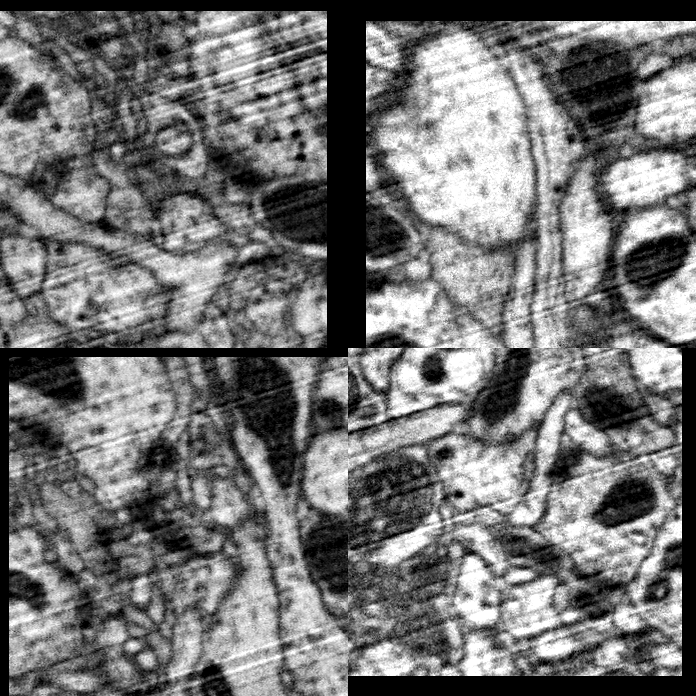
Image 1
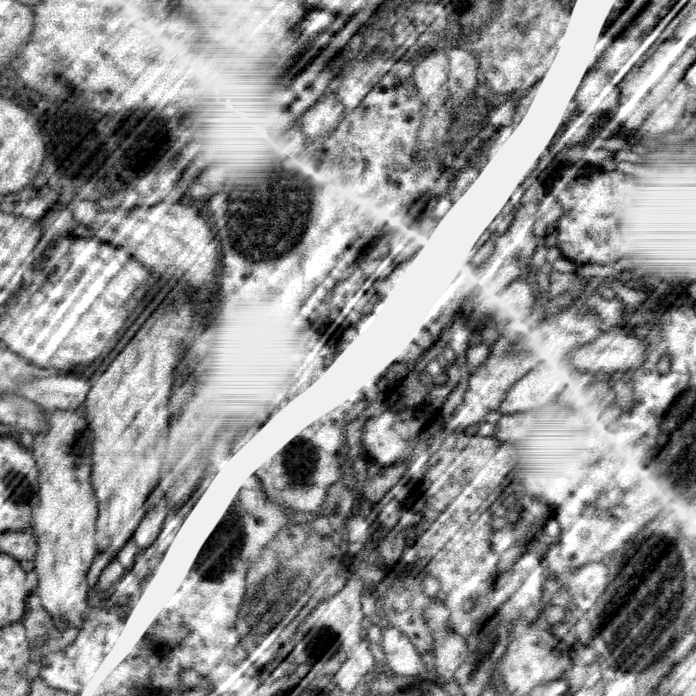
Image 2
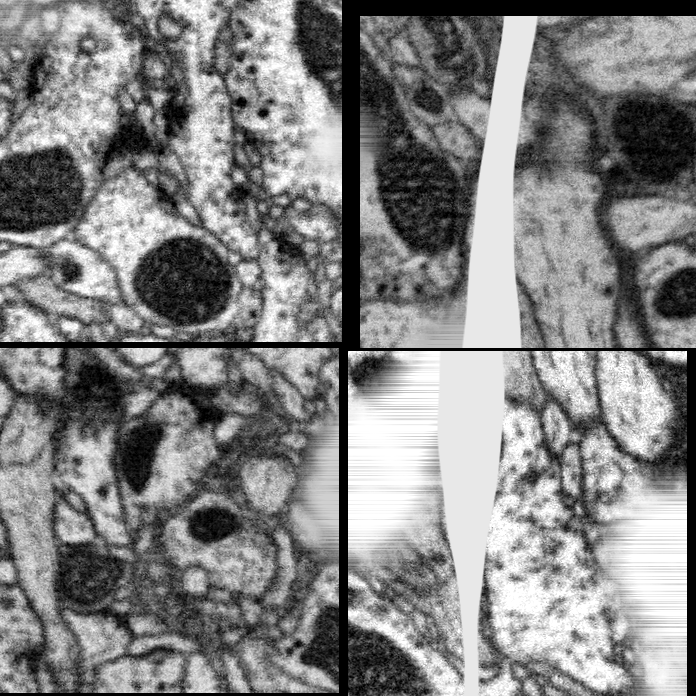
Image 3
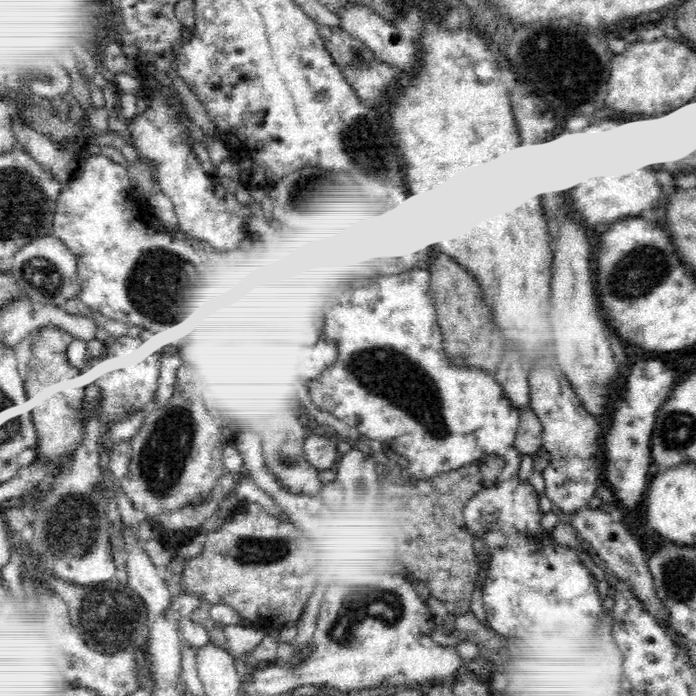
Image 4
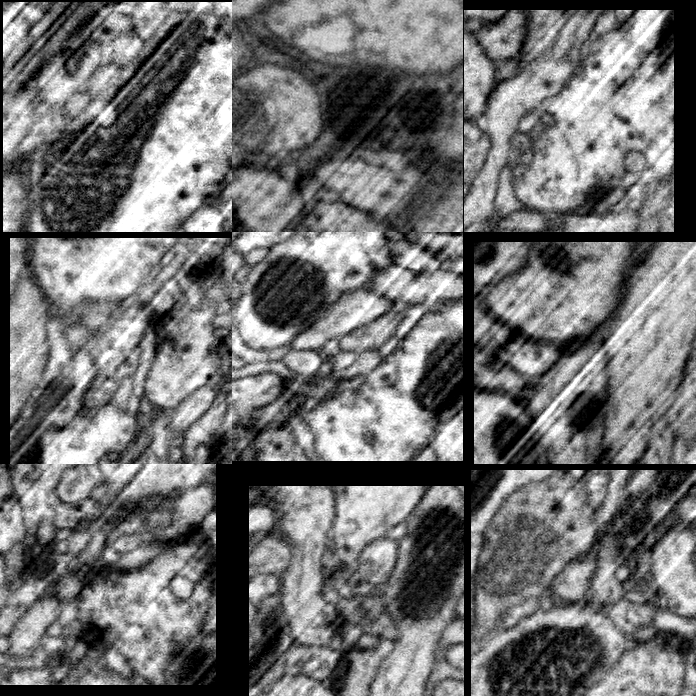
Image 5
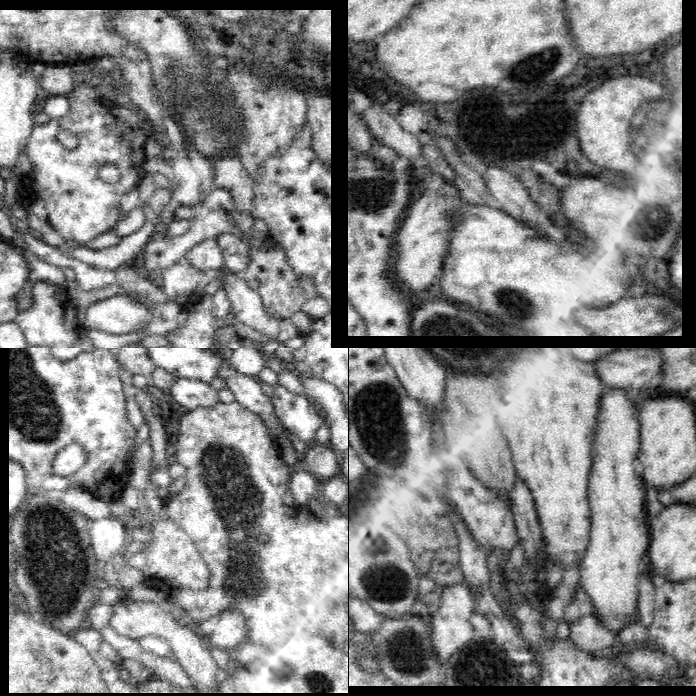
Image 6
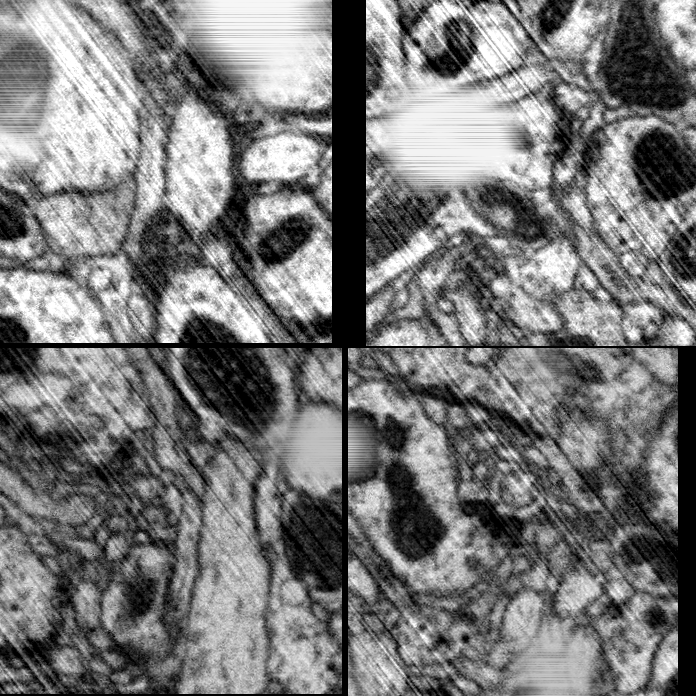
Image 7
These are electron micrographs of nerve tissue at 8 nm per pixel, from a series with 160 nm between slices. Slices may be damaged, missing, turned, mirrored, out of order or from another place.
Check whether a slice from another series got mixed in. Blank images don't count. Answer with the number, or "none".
none

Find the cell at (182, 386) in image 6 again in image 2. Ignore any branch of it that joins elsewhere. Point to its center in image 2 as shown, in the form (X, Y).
(514, 429)

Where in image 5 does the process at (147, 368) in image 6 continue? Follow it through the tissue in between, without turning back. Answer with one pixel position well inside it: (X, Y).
(369, 338)

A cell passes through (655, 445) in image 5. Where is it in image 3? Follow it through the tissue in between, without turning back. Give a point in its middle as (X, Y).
(559, 432)

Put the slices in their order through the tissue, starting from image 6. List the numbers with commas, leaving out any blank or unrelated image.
6, 2, 5, 3, 4, 1, 7

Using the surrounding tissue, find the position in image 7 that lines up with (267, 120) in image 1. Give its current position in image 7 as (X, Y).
(614, 469)

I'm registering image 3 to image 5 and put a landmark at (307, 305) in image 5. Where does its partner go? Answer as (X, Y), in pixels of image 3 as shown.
(166, 294)

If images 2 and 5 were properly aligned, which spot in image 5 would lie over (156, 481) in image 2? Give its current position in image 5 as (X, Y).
(661, 454)

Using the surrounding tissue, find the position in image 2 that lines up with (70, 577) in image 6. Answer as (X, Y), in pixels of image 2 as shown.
(626, 622)

